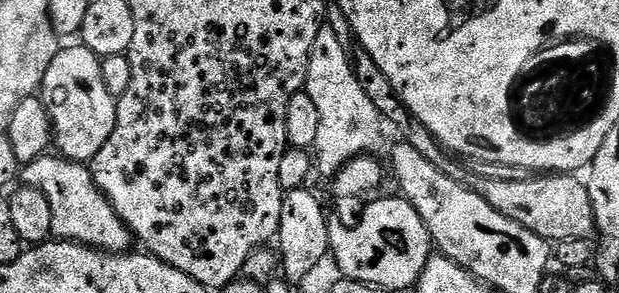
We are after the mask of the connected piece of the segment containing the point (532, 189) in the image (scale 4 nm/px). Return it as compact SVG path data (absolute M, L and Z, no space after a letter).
M360 50L357 53L354 56L354 71L357 72L357 80L368 98L372 100L372 104L382 114L383 119L396 122L402 132L403 141L412 145L416 152L421 153L440 172L475 191L484 200L488 200L488 204L496 212L500 212L510 220L515 220L522 227L528 228L530 232L536 232L538 236L551 244L570 239L589 241L597 233L591 196L588 194L585 183L579 177L572 174L544 174L529 177L532 178L530 180L528 178L512 181L488 180L487 177L480 177L467 167L462 168L457 163L459 161L438 144L432 134L428 132L428 128L424 127L420 120L411 116L407 107L399 100L391 82L366 51Z

